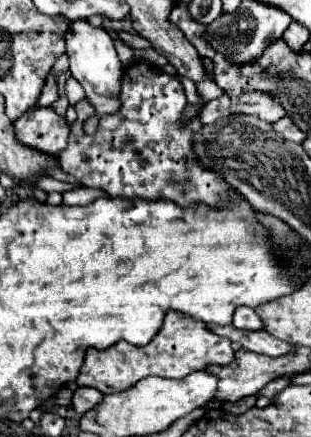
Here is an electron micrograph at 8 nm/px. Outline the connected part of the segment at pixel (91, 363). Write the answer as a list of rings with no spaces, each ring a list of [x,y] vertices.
[[[167,313],[165,323],[161,331],[155,335],[155,339],[143,347],[135,347],[127,341],[121,341],[115,347],[109,347],[105,351],[99,349],[87,349],[81,373],[77,377],[79,387],[93,387],[101,393],[115,393],[115,391],[127,391],[131,389],[139,379],[145,379],[149,375],[169,377],[169,379],[183,379],[185,375],[205,369],[211,363],[227,365],[235,359],[235,351],[231,349],[231,341],[225,337],[215,335],[209,331],[209,327],[193,317]]]

